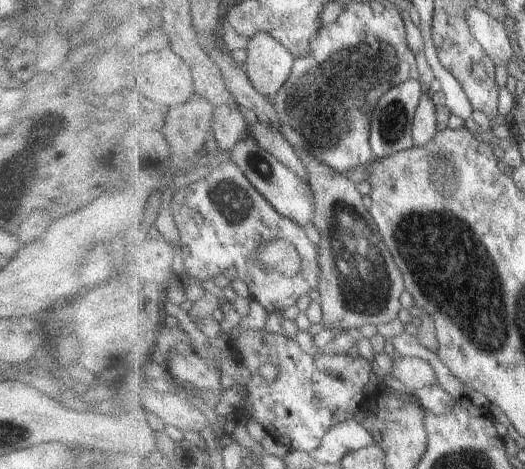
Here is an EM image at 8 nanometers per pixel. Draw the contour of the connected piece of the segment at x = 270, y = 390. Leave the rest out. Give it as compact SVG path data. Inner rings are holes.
M245 330L238 334L232 341L232 349L235 356L242 362L242 365L250 370L253 375L247 383L248 394L244 402L244 408L239 409L242 421L246 424L244 415L251 421L256 421L265 428L267 433L276 441L288 446L291 451L301 450L305 453L312 453L319 449L326 438L326 435L339 424L355 419L361 405L366 400L366 389L374 384L373 366L364 359L354 354L317 354L305 353L305 350L285 334L270 333L270 331ZM264 362L271 362L280 367L280 377L272 383L265 383L258 375L258 366Z

